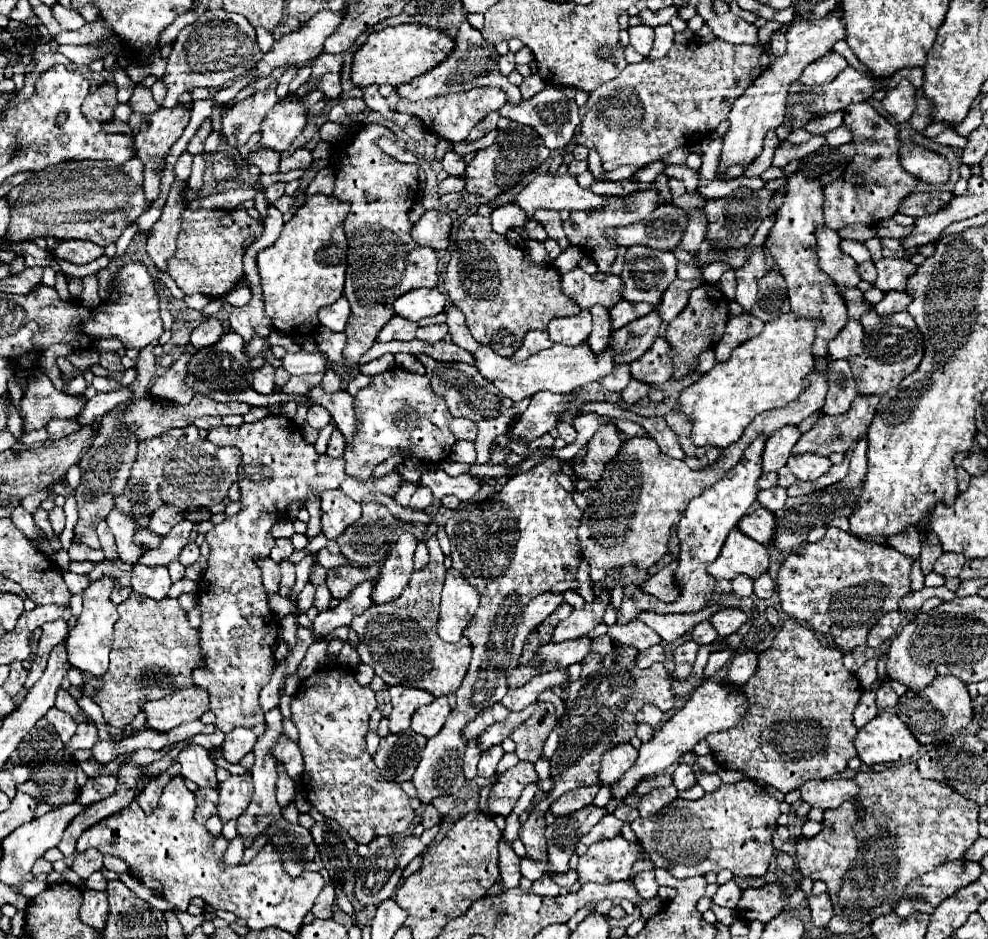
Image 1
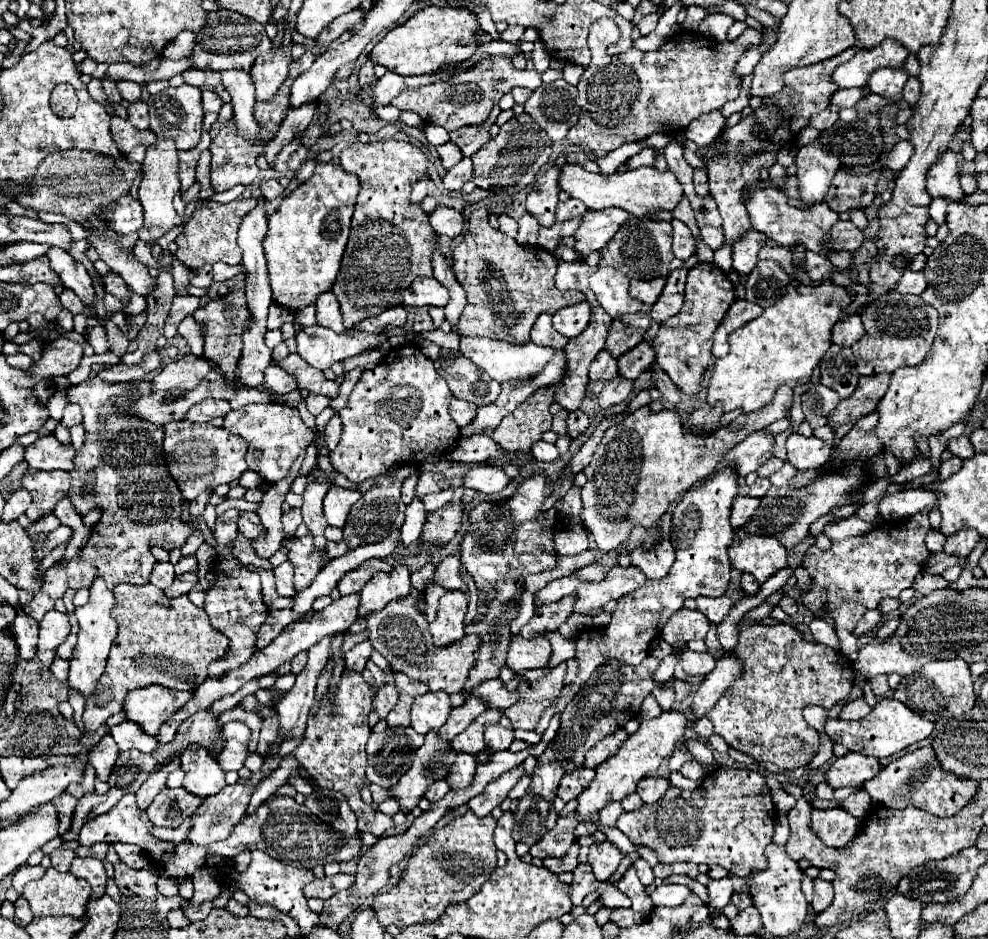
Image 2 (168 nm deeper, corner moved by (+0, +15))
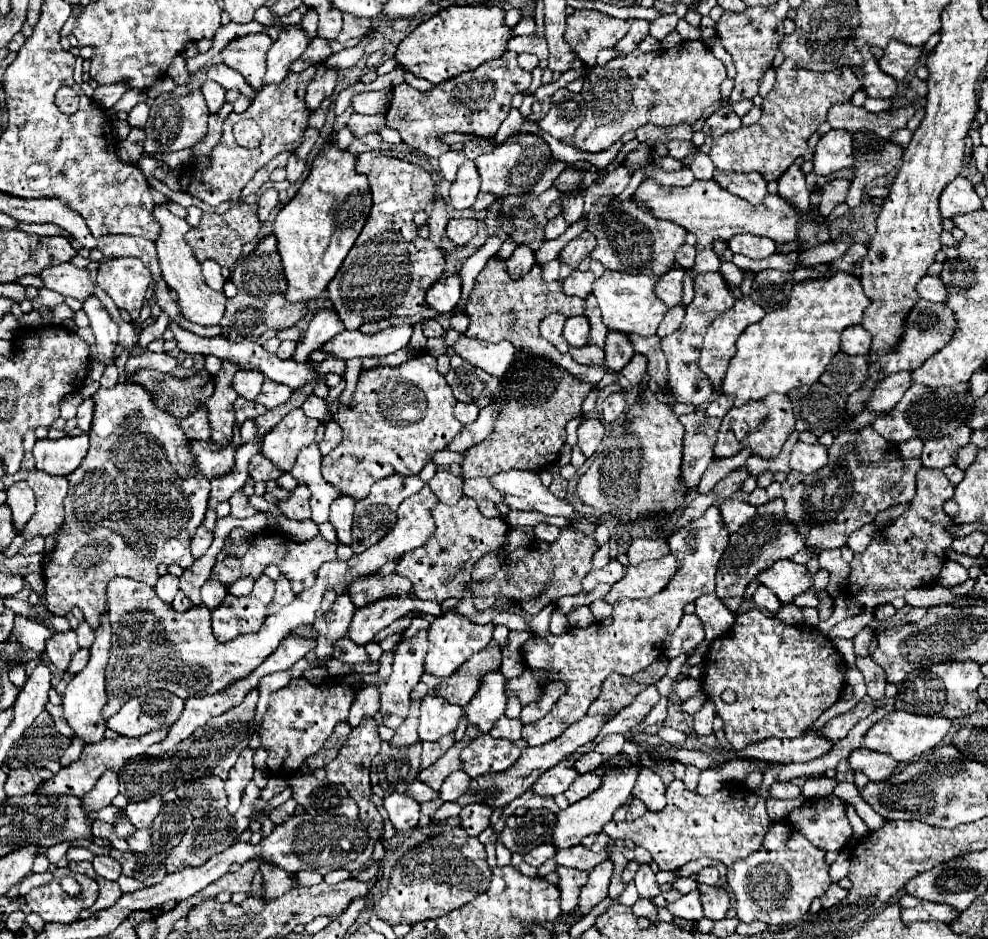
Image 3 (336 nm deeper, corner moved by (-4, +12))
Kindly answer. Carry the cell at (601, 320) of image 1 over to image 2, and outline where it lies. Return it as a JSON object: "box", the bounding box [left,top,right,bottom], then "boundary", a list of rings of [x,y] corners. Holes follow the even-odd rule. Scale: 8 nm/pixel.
{"box":[558,292,612,412],"boundary":[[[588,292],[586,296],[586,302],[590,304],[590,324],[586,326],[586,330],[576,336],[574,340],[570,340],[566,344],[566,354],[568,354],[568,376],[566,380],[562,380],[560,384],[564,384],[562,388],[558,388],[558,404],[564,406],[566,410],[574,412],[580,408],[582,404],[582,398],[586,394],[586,384],[588,384],[588,368],[590,368],[590,362],[594,360],[594,356],[604,348],[606,344],[606,336],[608,336],[608,330],[610,330],[610,324],[612,324],[612,318],[606,316],[606,312],[602,312],[602,306],[598,304],[598,300]]]}

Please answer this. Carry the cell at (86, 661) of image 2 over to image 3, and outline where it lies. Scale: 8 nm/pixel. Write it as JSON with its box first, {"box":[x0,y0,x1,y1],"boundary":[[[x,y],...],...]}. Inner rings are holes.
{"box":[62,613,112,743],"boundary":[[[108,613],[100,615],[100,625],[96,627],[96,639],[90,647],[90,661],[88,665],[68,681],[68,687],[62,695],[62,707],[64,707],[64,719],[72,727],[74,735],[80,737],[84,743],[96,743],[104,739],[106,721],[102,721],[102,707],[106,705],[106,691],[104,691],[104,669],[108,665],[108,657],[112,651],[112,631],[110,631],[110,619]]]}

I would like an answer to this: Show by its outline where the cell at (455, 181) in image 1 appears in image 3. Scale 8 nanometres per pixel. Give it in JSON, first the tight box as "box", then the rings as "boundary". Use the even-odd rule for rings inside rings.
{"box":[450,161,480,209],"boundary":[[[466,161],[458,169],[458,177],[450,187],[450,203],[454,209],[468,209],[474,205],[480,191],[480,175],[474,161]]]}

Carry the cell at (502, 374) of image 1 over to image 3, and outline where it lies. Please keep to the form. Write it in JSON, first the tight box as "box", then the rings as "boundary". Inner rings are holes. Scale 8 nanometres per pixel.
{"box":[452,335,514,379],"boundary":[[[462,335],[452,347],[462,359],[466,359],[474,367],[484,369],[486,373],[498,379],[504,377],[504,373],[510,369],[514,359],[514,347],[508,341],[490,345],[486,341],[478,341],[478,339],[470,339]]]}

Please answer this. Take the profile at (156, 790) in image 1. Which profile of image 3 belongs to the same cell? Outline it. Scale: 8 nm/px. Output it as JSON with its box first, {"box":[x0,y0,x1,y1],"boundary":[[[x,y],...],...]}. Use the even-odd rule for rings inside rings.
{"box":[126,795,164,829],"boundary":[[[154,795],[154,797],[144,799],[144,801],[138,801],[138,803],[128,803],[126,813],[128,813],[130,821],[138,829],[148,829],[152,825],[152,821],[154,821],[154,815],[158,815],[162,803],[164,803],[162,797],[160,795]]]}

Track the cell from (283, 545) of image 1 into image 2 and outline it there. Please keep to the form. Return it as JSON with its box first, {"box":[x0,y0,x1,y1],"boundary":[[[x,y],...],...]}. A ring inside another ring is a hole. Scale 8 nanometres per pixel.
{"box":[282,508,302,536],"boundary":[[[292,508],[290,512],[282,514],[282,524],[284,524],[284,534],[292,536],[296,532],[296,528],[302,524],[302,514],[300,508]]]}

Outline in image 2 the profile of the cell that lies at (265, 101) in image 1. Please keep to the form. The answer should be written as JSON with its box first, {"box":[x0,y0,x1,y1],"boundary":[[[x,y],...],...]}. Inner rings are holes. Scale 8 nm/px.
{"box":[250,48,292,102],"boundary":[[[278,48],[274,54],[258,56],[258,60],[254,62],[254,68],[250,70],[252,82],[256,86],[258,102],[270,100],[278,92],[278,88],[288,76],[290,62],[292,62],[292,56],[282,52],[282,48]]]}

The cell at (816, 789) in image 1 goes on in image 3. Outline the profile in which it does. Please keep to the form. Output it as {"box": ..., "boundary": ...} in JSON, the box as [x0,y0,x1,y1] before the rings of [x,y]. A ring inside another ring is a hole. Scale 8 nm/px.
{"box":[848,749,898,781],"boundary":[[[862,749],[852,751],[848,757],[848,763],[854,773],[862,771],[870,781],[884,781],[890,775],[894,775],[898,769],[898,763],[888,755],[882,755],[876,751],[862,751]]]}

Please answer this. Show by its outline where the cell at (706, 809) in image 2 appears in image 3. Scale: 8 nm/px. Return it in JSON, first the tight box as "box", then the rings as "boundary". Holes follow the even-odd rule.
{"box":[604,781,772,871],"boundary":[[[672,781],[666,787],[666,807],[660,811],[646,811],[634,821],[610,821],[604,833],[612,839],[630,839],[636,845],[650,851],[652,859],[658,863],[660,871],[674,871],[694,859],[714,859],[730,869],[734,859],[746,859],[746,855],[762,847],[766,831],[770,831],[772,821],[766,811],[766,799],[750,791],[744,783],[728,781],[714,795],[702,797],[686,791],[682,781]]]}

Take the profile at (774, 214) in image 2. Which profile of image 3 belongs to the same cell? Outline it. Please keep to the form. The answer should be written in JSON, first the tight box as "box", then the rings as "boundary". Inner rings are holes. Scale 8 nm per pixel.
{"box":[714,171,768,205],"boundary":[[[714,171],[714,181],[724,187],[726,191],[746,199],[750,205],[762,203],[762,199],[768,195],[766,181],[758,173],[724,173]]]}

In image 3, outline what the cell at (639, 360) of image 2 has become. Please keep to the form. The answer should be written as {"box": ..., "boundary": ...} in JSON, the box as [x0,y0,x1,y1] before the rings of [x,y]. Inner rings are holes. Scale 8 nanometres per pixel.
{"box":[618,353,646,389],"boundary":[[[636,353],[630,359],[630,363],[622,371],[618,371],[618,383],[622,389],[632,389],[634,385],[640,385],[644,373],[646,373],[646,357]]]}

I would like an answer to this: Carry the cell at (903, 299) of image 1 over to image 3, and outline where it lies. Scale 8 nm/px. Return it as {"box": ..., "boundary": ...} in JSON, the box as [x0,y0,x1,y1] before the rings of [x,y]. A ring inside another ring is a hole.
{"box":[916,275,946,301],"boundary":[[[924,275],[916,287],[918,295],[926,301],[946,301],[946,287],[942,285],[942,281],[938,277],[930,277],[930,275]]]}

